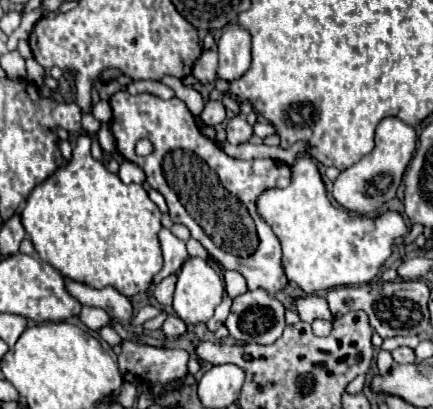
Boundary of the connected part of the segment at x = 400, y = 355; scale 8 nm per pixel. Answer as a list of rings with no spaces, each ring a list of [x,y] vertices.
[[[400,346],[396,350],[392,350],[392,358],[398,362],[398,364],[406,364],[406,362],[414,362],[416,360],[416,354],[412,348],[408,346]]]

